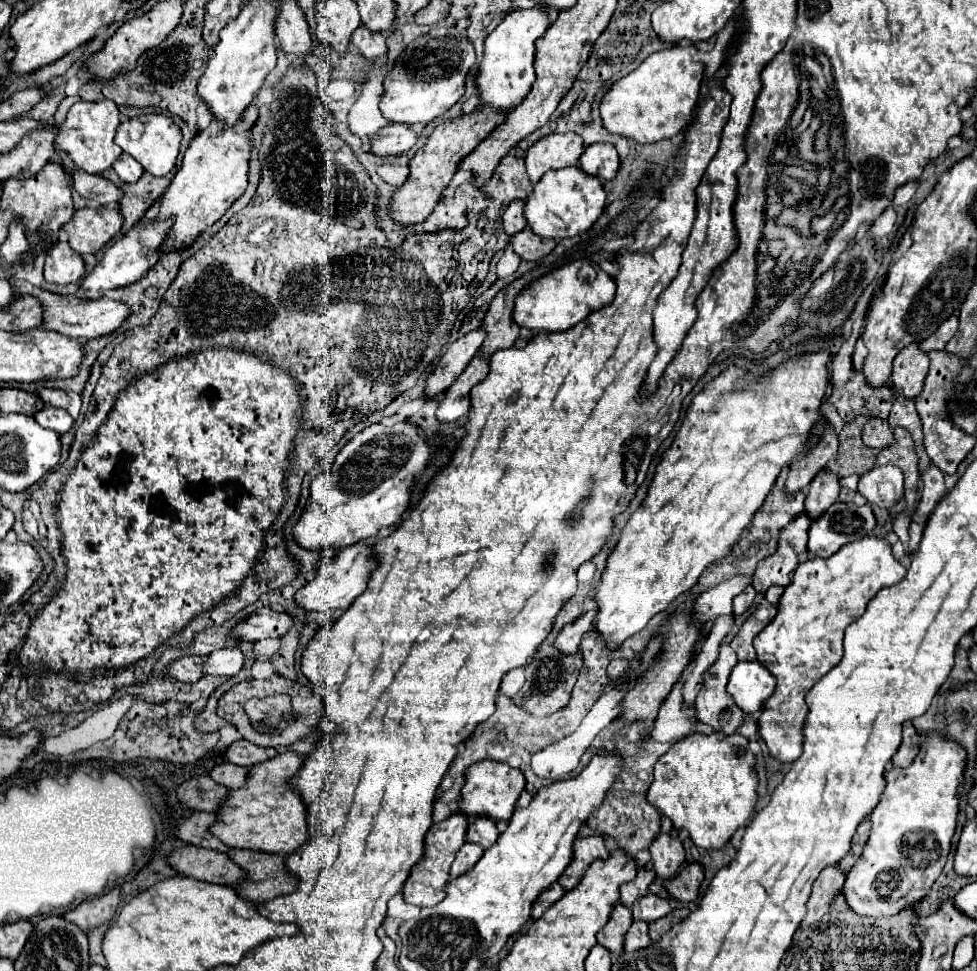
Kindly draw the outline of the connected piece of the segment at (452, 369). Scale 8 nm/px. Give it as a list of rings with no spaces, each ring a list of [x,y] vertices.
[[[478,326],[476,330],[468,332],[466,336],[450,344],[444,356],[440,358],[438,366],[434,368],[432,376],[428,376],[426,380],[426,394],[436,396],[438,392],[444,392],[454,382],[454,378],[462,374],[462,370],[468,366],[470,358],[476,354],[476,350],[482,346],[484,340],[486,332],[482,330],[482,326]]]

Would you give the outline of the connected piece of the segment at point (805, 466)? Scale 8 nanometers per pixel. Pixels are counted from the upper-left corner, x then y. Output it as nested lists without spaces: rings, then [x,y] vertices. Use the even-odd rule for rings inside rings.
[[[822,422],[822,426],[818,426],[818,434],[822,434],[818,446],[814,450],[810,450],[810,454],[806,458],[802,458],[802,462],[796,462],[794,466],[790,466],[786,486],[784,486],[788,494],[796,494],[802,488],[806,488],[812,482],[812,478],[820,470],[824,470],[830,460],[836,458],[838,436],[836,436],[834,428],[826,422]]]

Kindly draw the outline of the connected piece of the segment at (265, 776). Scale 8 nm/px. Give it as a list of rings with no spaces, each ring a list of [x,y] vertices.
[[[296,752],[278,754],[250,768],[250,782],[242,790],[230,790],[222,802],[218,822],[210,828],[230,848],[250,848],[276,854],[294,854],[302,844],[308,842],[308,820],[306,804],[302,796],[290,786],[290,780],[298,774],[304,764],[304,756]]]

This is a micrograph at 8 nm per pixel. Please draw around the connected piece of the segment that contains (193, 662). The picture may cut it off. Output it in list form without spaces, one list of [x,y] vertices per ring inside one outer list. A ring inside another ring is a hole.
[[[184,656],[170,666],[170,676],[180,682],[198,682],[204,676],[204,662],[206,656]]]

